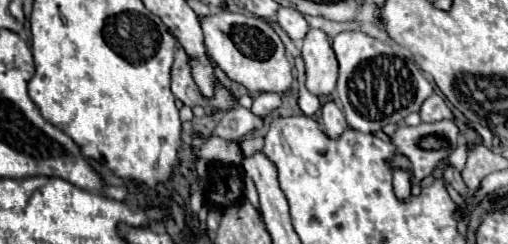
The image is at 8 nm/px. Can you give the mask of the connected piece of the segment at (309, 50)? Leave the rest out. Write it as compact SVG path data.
M311 28L303 38L301 54L307 68L307 90L315 96L331 96L337 86L337 58L329 36Z

